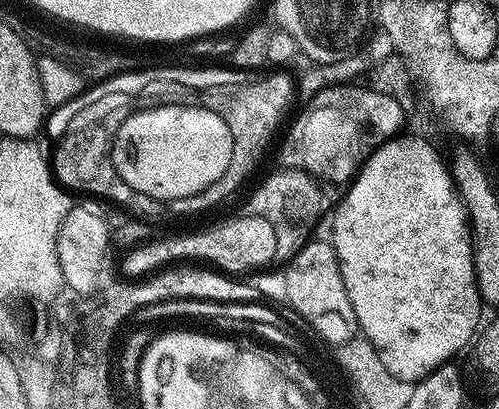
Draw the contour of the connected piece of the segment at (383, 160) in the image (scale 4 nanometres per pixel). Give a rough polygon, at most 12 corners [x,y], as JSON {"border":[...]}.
{"border":[[394,137],[335,207],[362,338],[418,383],[481,327],[467,209]]}

